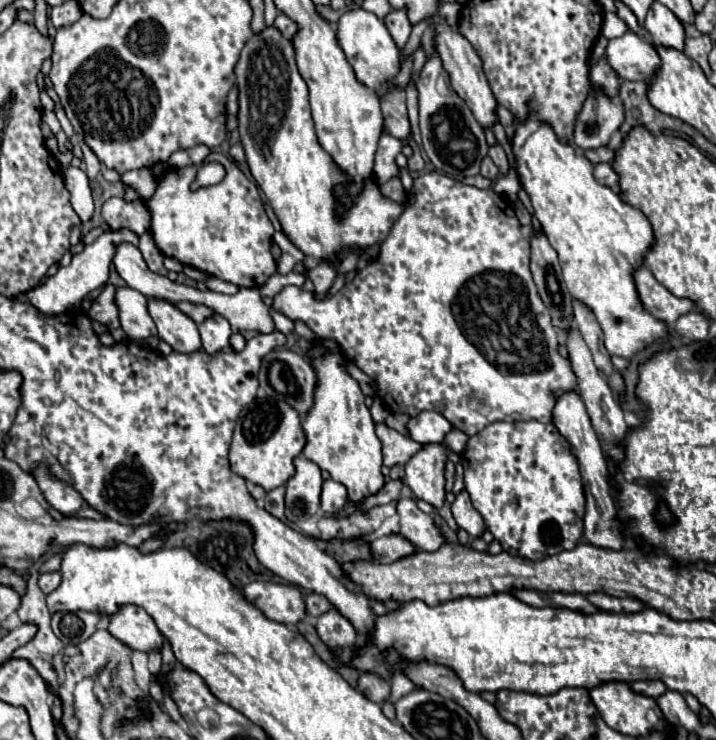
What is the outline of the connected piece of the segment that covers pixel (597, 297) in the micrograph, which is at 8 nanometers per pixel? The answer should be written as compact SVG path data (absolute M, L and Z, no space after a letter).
M533 114L525 122L517 122L517 132L511 146L515 152L521 184L533 202L533 216L541 222L549 244L559 254L563 280L573 298L595 314L605 334L605 346L609 354L631 358L653 342L665 342L669 336L667 324L643 308L633 280L635 270L643 264L645 256L653 248L653 230L649 220L637 208L623 202L611 188L597 184L593 178L593 164L585 156L577 156L571 144L561 144L553 128L535 120Z

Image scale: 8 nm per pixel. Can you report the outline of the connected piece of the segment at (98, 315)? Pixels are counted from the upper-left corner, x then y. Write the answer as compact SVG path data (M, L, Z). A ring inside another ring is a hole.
M107 283L101 290L101 294L95 298L95 304L89 310L89 316L93 320L105 324L109 332L119 328L119 318L117 318L119 312L117 312L117 308L113 304L113 290L115 290L115 286Z

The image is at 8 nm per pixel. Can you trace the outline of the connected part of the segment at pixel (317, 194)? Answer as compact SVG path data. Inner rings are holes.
M275 26L253 34L241 52L235 76L239 88L239 134L249 170L281 222L283 234L303 252L305 270L317 264L337 266L345 252L381 244L403 214L403 204L387 200L377 182L369 178L351 208L341 216L335 214L339 202L333 188L337 184L347 186L351 180L317 142L307 84L295 68L291 40L283 38Z

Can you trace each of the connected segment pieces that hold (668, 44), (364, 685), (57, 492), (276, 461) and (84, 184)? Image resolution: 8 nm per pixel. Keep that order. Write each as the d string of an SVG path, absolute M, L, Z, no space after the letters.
M655 2L649 8L649 14L643 24L651 32L651 40L655 46L683 50L685 46L685 28L679 18L663 4Z
M361 674L359 682L357 682L357 690L363 696L367 696L371 702L383 704L383 702L387 702L387 698L391 694L391 682L385 678L379 678L375 674Z
M39 468L39 472L35 472L35 480L37 480L45 500L55 510L59 510L65 518L69 518L81 510L83 498L79 496L79 492L75 492L75 488L71 488L69 484L63 484L61 480L51 480L47 468Z
M255 400L243 408L237 418L229 450L229 464L237 476L269 492L277 486L283 486L295 474L293 458L301 454L303 444L305 436L301 430L301 418L289 404L283 404L281 400Z
M69 166L65 168L63 178L65 178L65 188L69 190L71 206L75 214L79 216L81 222L87 222L93 216L93 198L91 198L87 174L75 166Z

